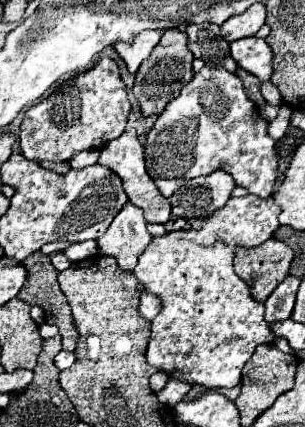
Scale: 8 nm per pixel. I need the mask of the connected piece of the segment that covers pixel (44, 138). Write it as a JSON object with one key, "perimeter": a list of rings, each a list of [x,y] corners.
{"perimeter":[[[101,58],[91,70],[63,82],[43,102],[25,112],[19,132],[19,146],[25,158],[41,162],[67,162],[73,154],[89,148],[103,148],[125,130],[131,104],[119,66],[113,58]]]}

